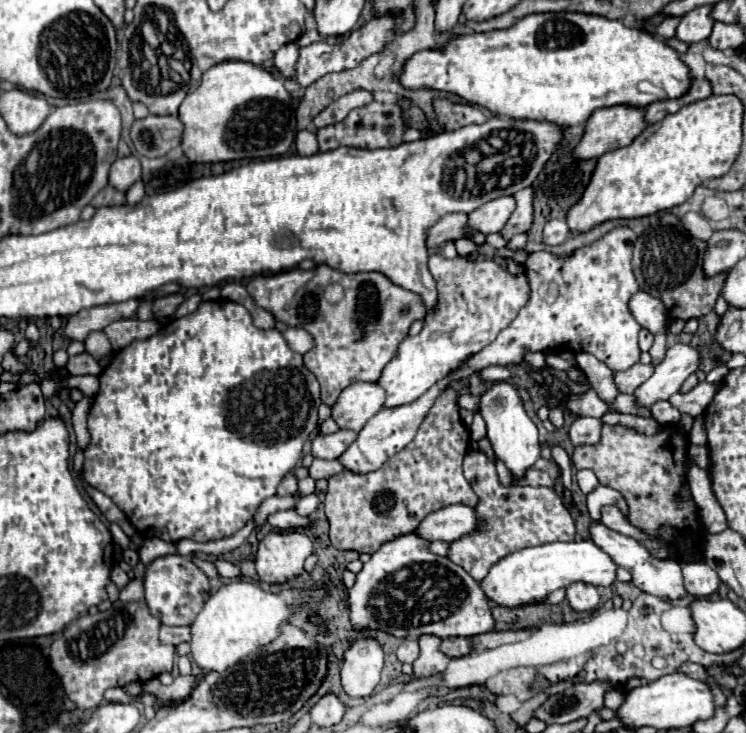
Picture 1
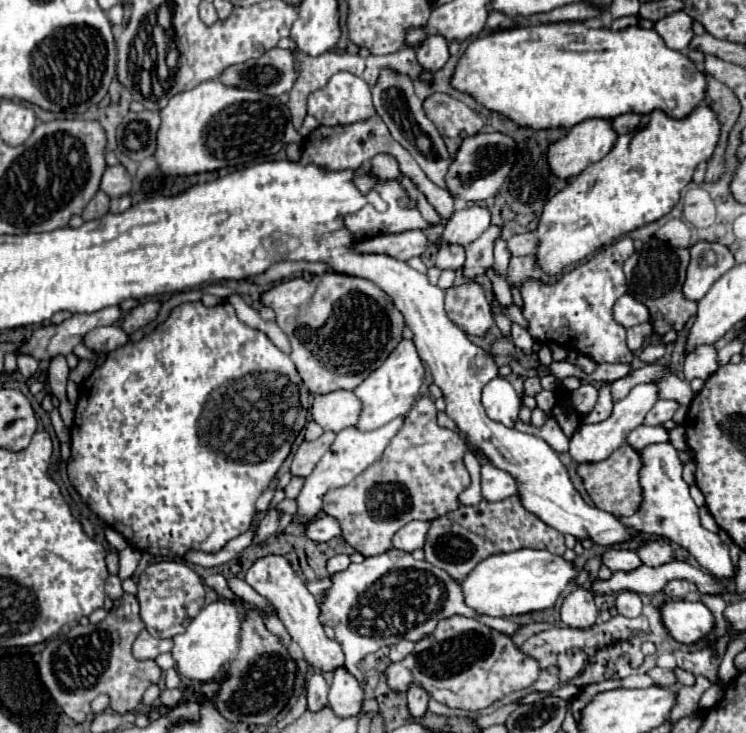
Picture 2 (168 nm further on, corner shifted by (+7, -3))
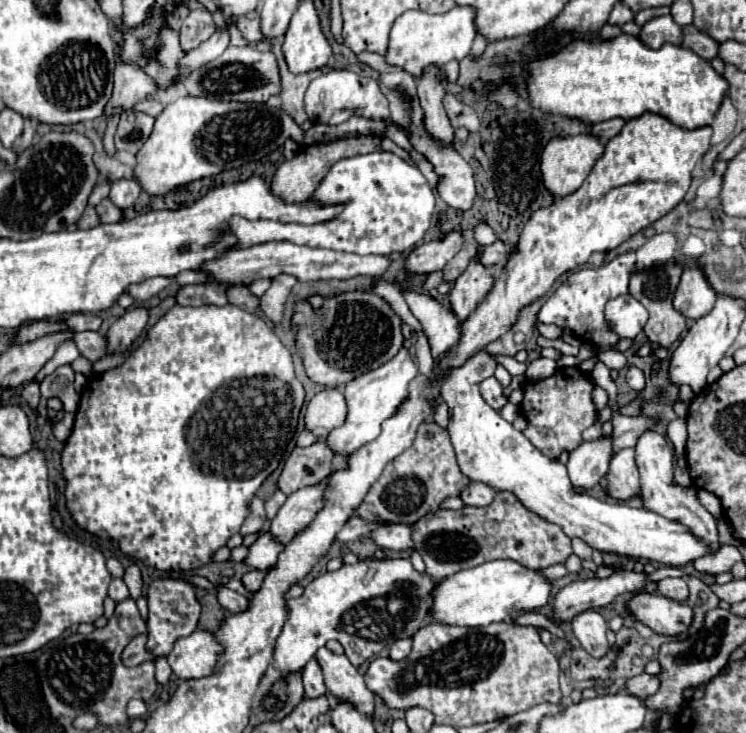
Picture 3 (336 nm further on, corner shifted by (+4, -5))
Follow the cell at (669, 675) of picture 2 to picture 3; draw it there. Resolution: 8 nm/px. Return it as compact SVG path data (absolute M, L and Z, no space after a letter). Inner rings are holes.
M642 673L642 675L636 675L632 679L626 681L626 691L638 699L646 699L648 695L656 693L658 689L658 677L654 675L648 675L648 673Z

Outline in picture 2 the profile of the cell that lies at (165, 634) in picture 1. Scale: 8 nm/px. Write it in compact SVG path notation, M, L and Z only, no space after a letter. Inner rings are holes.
M147 629L141 631L141 635L133 643L133 655L137 659L155 659L159 653L165 653L171 649L173 649L173 639L157 639Z

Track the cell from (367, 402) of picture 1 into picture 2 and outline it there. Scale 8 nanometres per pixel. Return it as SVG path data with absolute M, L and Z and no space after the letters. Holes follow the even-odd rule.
M333 391L327 395L317 395L313 403L313 419L325 431L333 433L357 425L361 411L363 403L353 391Z

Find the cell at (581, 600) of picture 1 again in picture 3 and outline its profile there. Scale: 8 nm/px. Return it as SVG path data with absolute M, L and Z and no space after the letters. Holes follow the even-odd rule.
M584 611L572 619L572 631L578 643L596 659L604 657L608 651L606 639L606 619L598 611Z

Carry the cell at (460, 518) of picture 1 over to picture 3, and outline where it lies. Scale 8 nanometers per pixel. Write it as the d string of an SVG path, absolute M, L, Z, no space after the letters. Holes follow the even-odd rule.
M386 525L370 533L372 541L380 549L390 549L390 551L404 551L414 547L412 545L412 531L408 525Z

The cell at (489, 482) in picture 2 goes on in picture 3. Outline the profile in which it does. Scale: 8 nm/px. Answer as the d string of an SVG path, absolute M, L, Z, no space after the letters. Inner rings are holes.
M470 483L468 487L464 487L460 491L460 499L464 501L464 505L470 505L470 507L490 505L494 495L496 495L496 491L490 489L488 485L484 485L484 483Z

